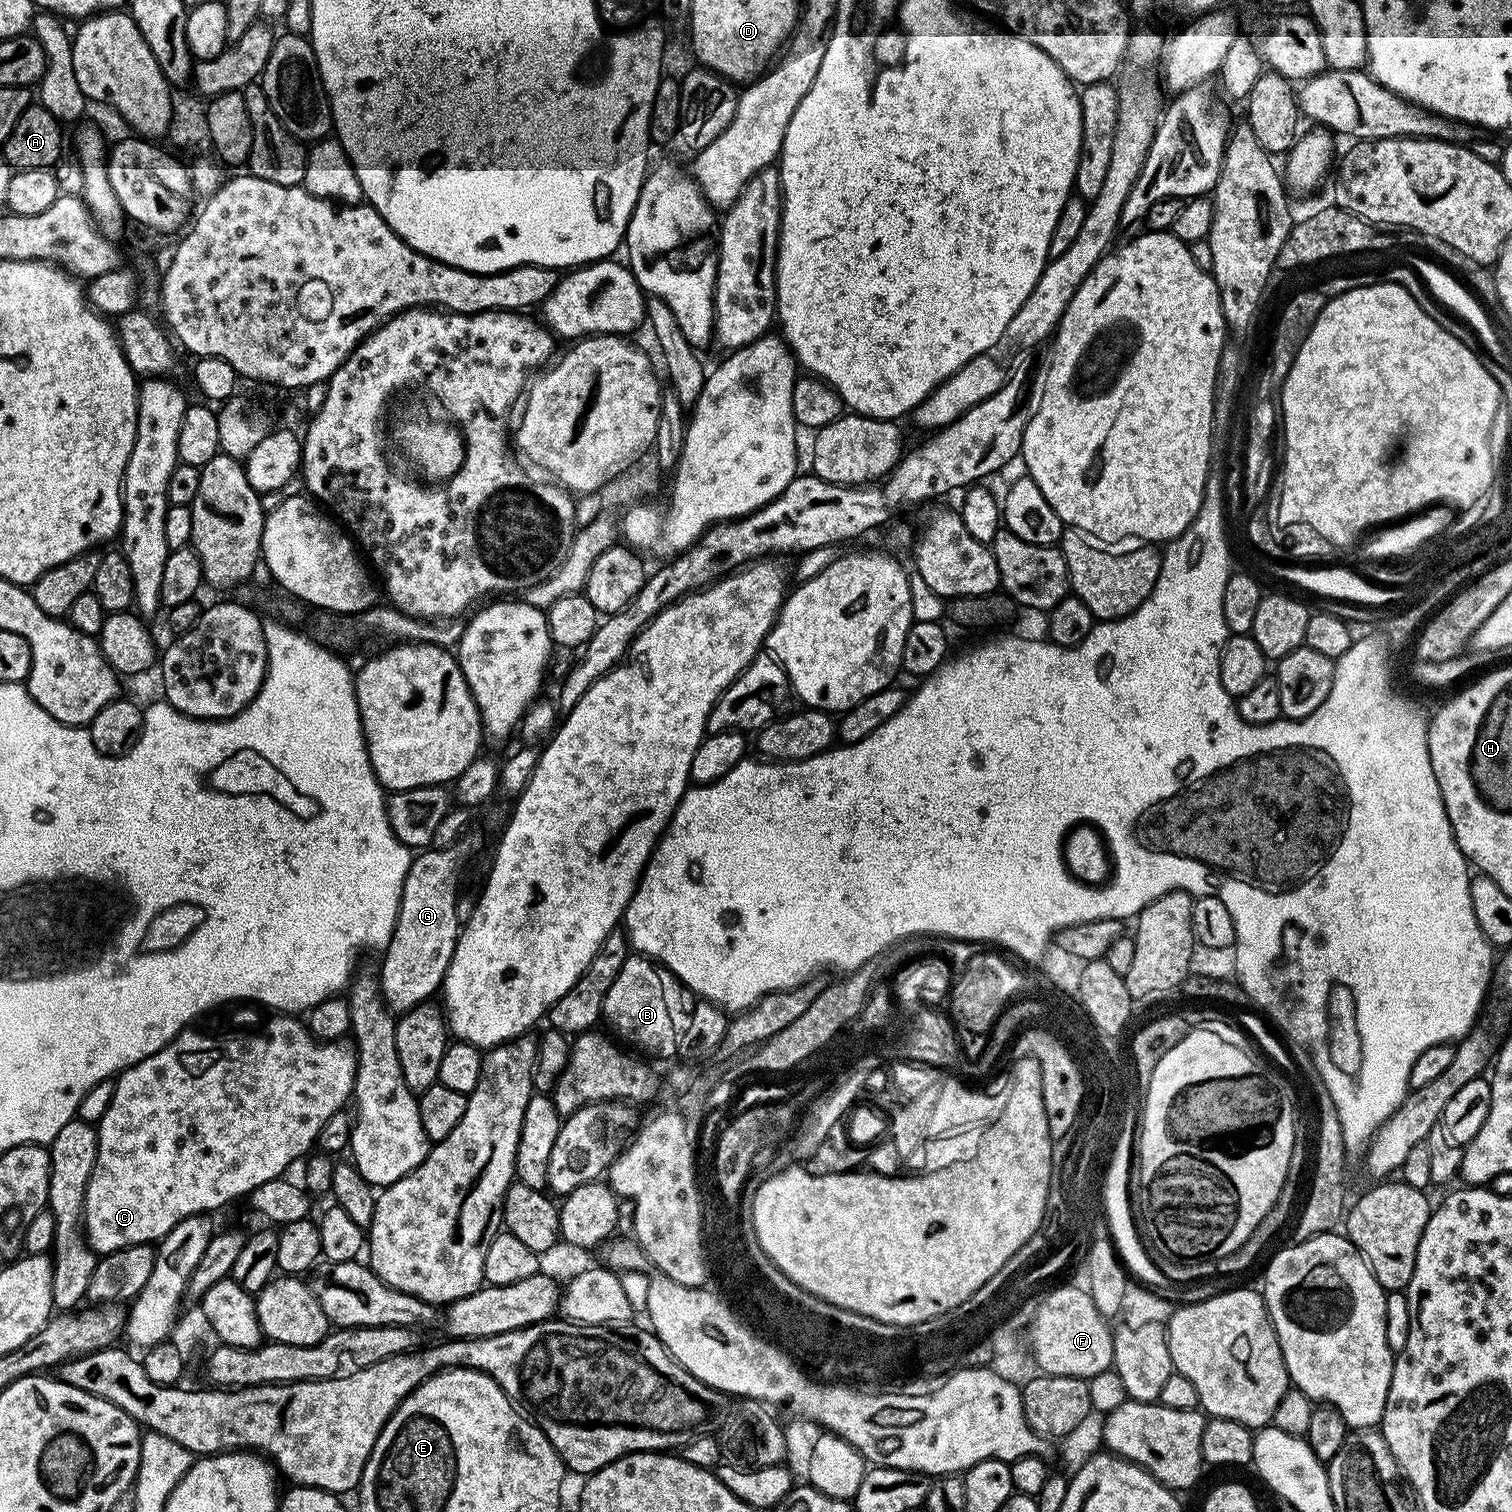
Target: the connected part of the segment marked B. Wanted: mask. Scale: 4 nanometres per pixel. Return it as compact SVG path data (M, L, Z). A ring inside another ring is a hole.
M632 954L622 970L618 970L618 978L614 978L606 994L603 1019L609 1020L617 1032L615 1035L625 1045L633 1044L628 1046L637 1053L645 1052L640 1053L645 1057L675 1057L680 1046L680 1035L688 1025L690 1004L689 1001L684 1001L684 996L686 997L684 985L670 969L659 962L653 962L649 957Z

